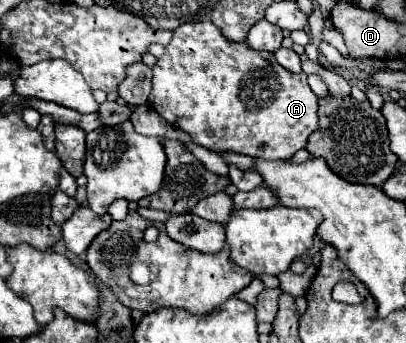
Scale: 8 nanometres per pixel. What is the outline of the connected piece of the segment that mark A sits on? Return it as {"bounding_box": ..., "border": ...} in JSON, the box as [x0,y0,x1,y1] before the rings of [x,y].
{"bounding_box":[147,21,319,159],"border":[[[197,21],[197,23],[185,23],[181,27],[177,27],[173,31],[173,39],[171,43],[165,47],[165,53],[157,59],[157,63],[153,65],[153,89],[151,89],[151,95],[149,95],[149,101],[147,101],[167,123],[183,129],[185,133],[189,133],[193,137],[193,141],[197,145],[203,145],[215,153],[223,153],[223,151],[237,151],[237,153],[243,153],[243,155],[249,155],[249,157],[259,157],[259,159],[291,159],[295,151],[303,149],[307,145],[307,137],[317,129],[317,103],[319,103],[319,97],[311,91],[309,83],[307,83],[307,75],[305,73],[299,73],[299,75],[293,75],[289,73],[287,69],[283,69],[275,55],[269,53],[269,51],[255,51],[251,49],[245,41],[243,43],[233,43],[233,41],[227,41],[219,27],[211,21]]]}

